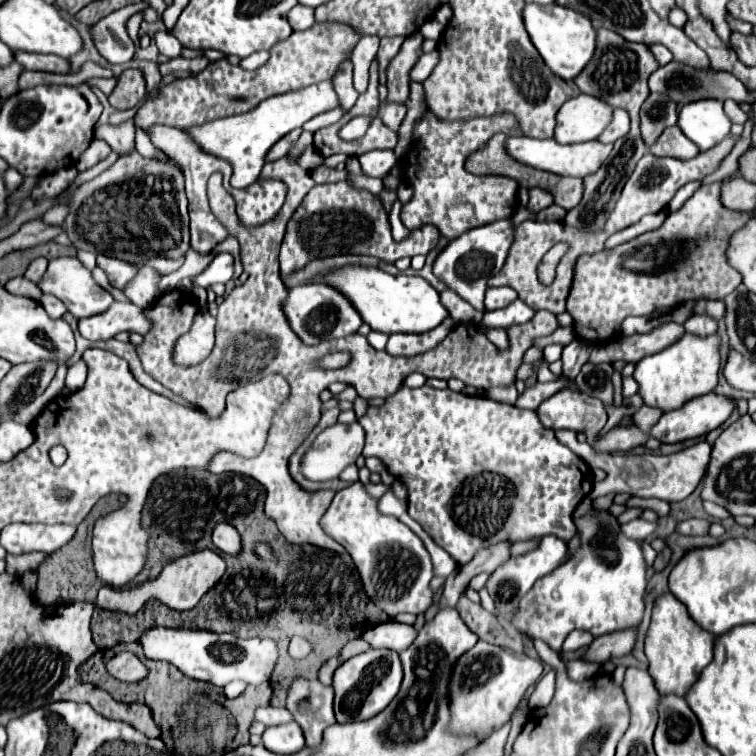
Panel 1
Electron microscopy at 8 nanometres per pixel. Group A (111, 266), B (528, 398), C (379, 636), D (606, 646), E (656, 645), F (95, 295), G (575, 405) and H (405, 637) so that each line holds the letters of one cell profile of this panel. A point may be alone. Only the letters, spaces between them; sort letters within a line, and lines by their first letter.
A
B
C H
D
E
F
G

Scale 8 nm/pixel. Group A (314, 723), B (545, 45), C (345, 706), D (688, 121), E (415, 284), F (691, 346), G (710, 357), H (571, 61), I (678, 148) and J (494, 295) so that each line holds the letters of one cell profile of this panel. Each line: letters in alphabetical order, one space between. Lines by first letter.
A
B H
C
D
E
F G
I
J

